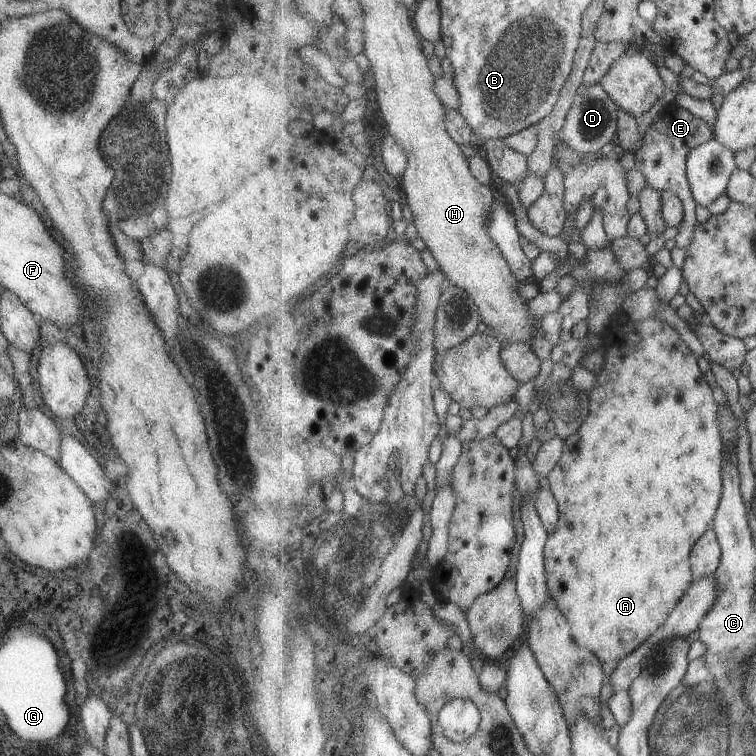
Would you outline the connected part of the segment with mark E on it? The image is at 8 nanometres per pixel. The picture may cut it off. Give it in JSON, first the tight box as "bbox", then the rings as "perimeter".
{"bbox":[636,102,716,250],"perimeter":[[[676,102],[670,103],[659,116],[655,125],[645,132],[644,147],[636,154],[637,166],[645,174],[647,182],[654,189],[674,192],[682,201],[686,214],[676,234],[678,248],[687,250],[692,246],[694,233],[699,224],[697,218],[698,202],[695,200],[692,184],[688,179],[688,156],[694,149],[715,139],[716,131],[712,124],[702,119],[696,110],[683,108]]]}

